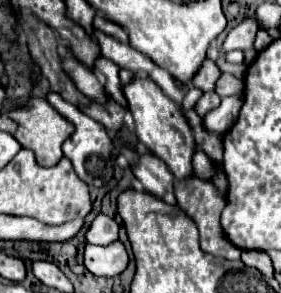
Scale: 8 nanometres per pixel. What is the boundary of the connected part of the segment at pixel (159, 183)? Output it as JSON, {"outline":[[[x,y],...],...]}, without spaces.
{"outline":[[[146,154],[146,156],[138,158],[134,164],[134,174],[142,182],[142,186],[148,194],[164,200],[166,204],[176,204],[176,198],[172,192],[174,176],[156,156]]]}

